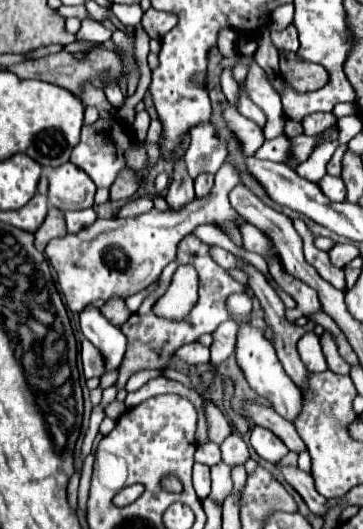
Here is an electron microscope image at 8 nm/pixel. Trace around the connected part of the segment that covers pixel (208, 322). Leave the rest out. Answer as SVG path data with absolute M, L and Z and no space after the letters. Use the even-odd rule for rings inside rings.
M194 235L184 237L180 241L180 245L178 245L178 257L170 265L166 265L166 269L162 271L158 289L152 295L148 295L144 299L144 303L140 305L140 309L120 327L122 333L128 337L128 351L126 351L126 357L122 361L122 367L120 367L120 377L118 377L118 383L116 383L118 389L124 389L128 377L132 373L140 371L140 369L164 369L166 363L172 359L172 353L178 347L196 341L204 333L212 333L222 321L228 321L230 319L228 317L228 311L226 311L226 299L232 293L242 293L244 287L242 287L242 283L234 281L218 263L212 261L212 257L208 253L208 247L210 245L202 243ZM180 265L192 265L198 271L198 277L200 277L200 295L198 295L198 301L192 307L192 311L182 321L172 321L172 319L158 317L154 313L154 303L166 293L166 289L168 289L168 285L172 281L174 271Z

